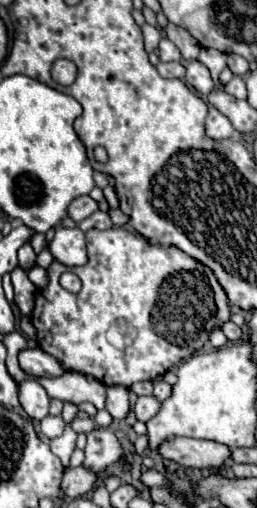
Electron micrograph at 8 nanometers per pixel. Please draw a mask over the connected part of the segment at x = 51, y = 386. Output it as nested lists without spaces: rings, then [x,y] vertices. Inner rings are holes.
[[[65,372],[57,378],[35,378],[37,382],[41,382],[41,386],[49,392],[49,398],[57,398],[57,400],[71,400],[75,404],[79,402],[91,402],[95,404],[97,410],[105,408],[105,384],[101,384],[99,380],[89,382],[83,374],[79,372]]]

